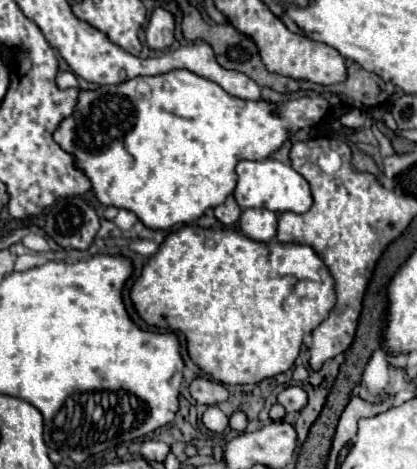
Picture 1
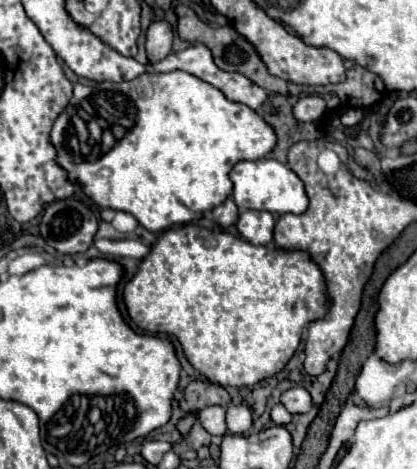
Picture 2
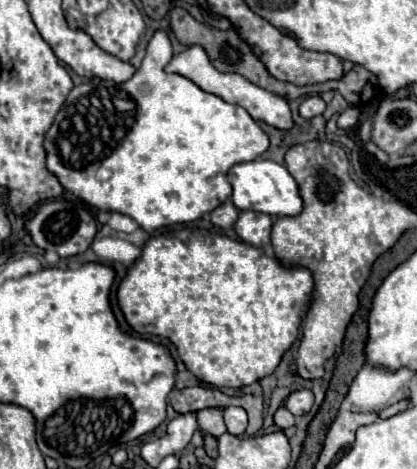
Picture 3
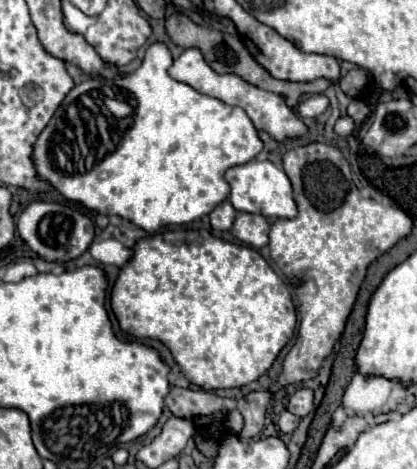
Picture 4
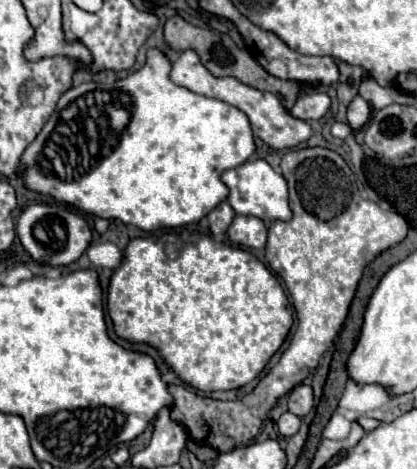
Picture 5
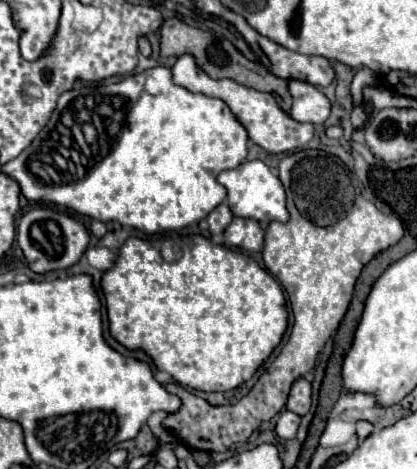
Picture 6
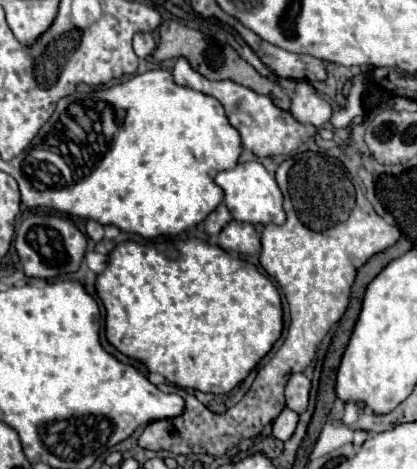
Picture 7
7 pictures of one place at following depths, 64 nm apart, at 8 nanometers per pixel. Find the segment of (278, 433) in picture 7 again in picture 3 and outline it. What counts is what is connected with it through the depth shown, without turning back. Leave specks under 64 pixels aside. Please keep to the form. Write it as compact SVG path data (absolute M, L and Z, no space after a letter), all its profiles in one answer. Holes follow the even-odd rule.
M280 406L280 408L276 410L276 414L274 414L274 422L276 422L276 426L278 426L280 430L286 430L286 428L294 426L294 416L292 416L284 406Z

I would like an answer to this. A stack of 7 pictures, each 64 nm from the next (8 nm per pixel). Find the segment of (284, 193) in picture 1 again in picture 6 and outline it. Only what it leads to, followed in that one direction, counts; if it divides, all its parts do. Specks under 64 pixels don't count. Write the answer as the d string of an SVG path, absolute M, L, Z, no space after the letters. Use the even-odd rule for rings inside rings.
M262 160L242 162L234 170L224 170L218 174L218 182L228 190L228 206L230 206L234 216L252 218L252 220L262 222L262 224L268 224L272 220L278 220L278 222L288 220L284 186L282 186L280 178L274 176Z

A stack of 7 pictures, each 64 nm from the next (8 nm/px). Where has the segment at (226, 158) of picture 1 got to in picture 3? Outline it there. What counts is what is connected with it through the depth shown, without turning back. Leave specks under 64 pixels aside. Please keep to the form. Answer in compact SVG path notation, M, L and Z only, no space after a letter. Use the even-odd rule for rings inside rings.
M156 32L148 42L140 68L130 80L122 84L92 80L74 86L44 136L46 170L58 178L66 192L98 210L130 216L150 234L158 228L192 222L212 212L232 194L226 172L234 164L254 160L268 150L268 136L244 108L200 90L184 76L166 74L164 68L173 54L168 35ZM308 96L302 104L300 104L300 116L302 118L314 118L314 116L320 116L326 108L326 102L320 98L320 96Z

